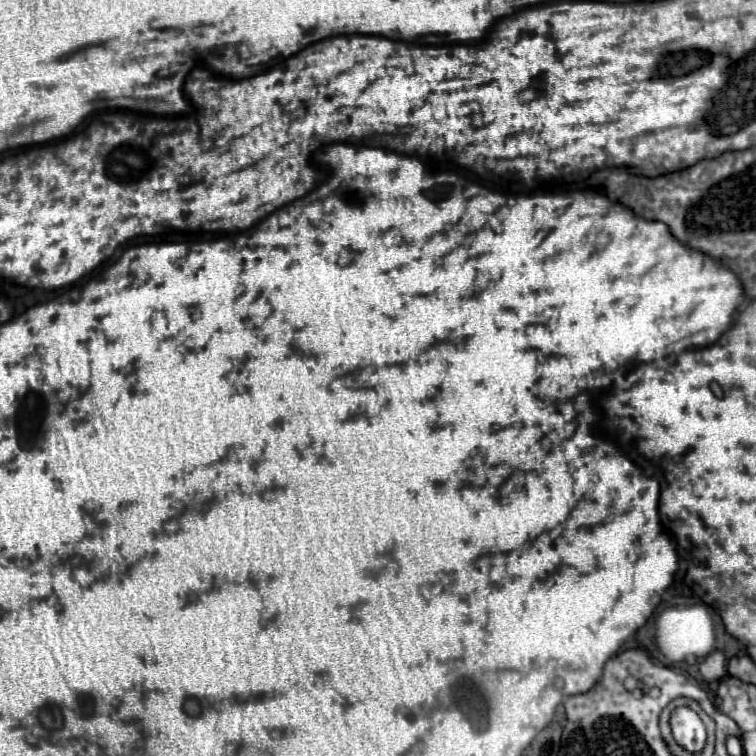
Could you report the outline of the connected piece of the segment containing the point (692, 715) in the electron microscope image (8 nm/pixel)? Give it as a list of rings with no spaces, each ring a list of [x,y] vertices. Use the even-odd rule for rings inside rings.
[[[675,707],[671,711],[671,733],[687,753],[701,753],[707,745],[707,731],[701,717],[689,707]]]

